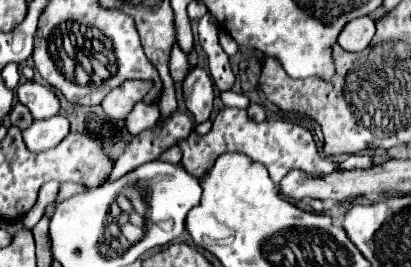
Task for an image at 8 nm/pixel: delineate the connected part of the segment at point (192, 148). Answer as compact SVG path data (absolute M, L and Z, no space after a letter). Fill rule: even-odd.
M225 108L223 112L219 112L211 132L207 132L205 136L199 136L193 130L185 140L179 140L179 148L183 152L181 164L185 164L185 170L191 172L191 174L207 172L207 168L213 164L215 156L219 156L219 154L241 152L241 154L249 156L251 160L265 164L265 168L269 170L269 176L275 184L279 184L283 180L283 176L293 168L299 168L299 170L311 172L311 174L317 174L317 172L327 174L327 172L333 172L337 166L341 166L345 170L369 168L371 166L371 156L367 156L367 154L353 154L341 164L329 162L327 158L319 156L319 152L315 150L315 140L311 136L311 132L305 130L303 126L283 122L283 120L257 124L257 122L247 118L245 110L239 110L239 108Z

